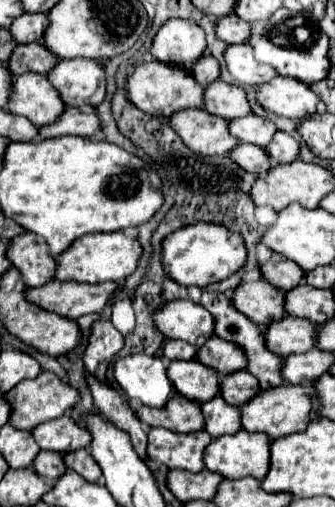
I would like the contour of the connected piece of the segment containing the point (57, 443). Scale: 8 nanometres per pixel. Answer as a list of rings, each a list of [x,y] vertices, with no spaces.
[[[69,416],[47,420],[31,428],[31,434],[41,450],[51,450],[59,454],[85,448],[91,442],[91,434],[79,424],[75,424],[75,420]]]

